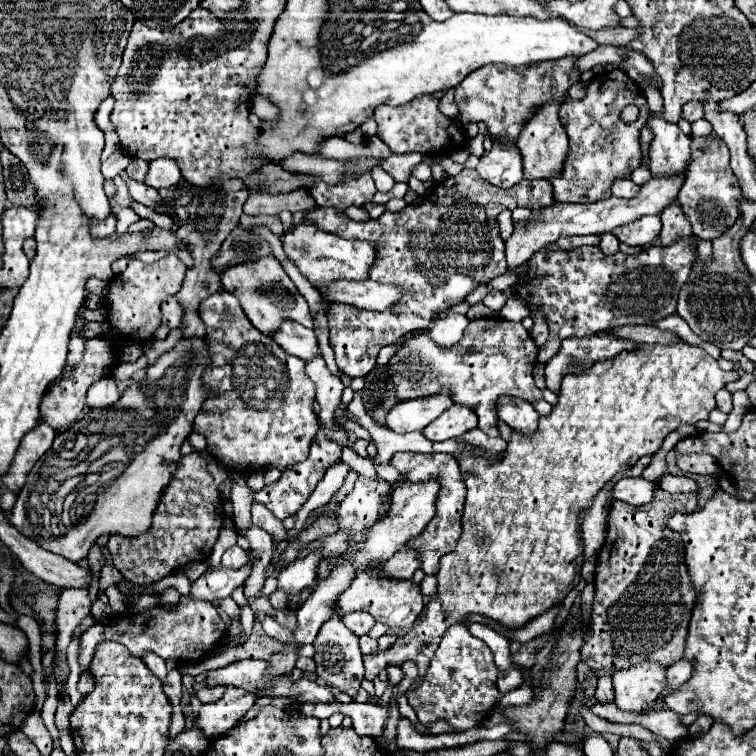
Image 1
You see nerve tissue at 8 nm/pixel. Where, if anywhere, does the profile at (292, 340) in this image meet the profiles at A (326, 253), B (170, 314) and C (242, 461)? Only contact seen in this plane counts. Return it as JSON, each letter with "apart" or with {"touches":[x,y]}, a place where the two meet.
{"A":"apart","B":"apart","C":{"touches":[285,350]}}

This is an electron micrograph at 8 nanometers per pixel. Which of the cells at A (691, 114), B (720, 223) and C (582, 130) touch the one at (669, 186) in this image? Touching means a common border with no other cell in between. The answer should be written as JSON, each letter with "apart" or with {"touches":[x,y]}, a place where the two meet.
{"A":"apart","B":{"touches":[684,180]},"C":{"touches":[582,202]}}

